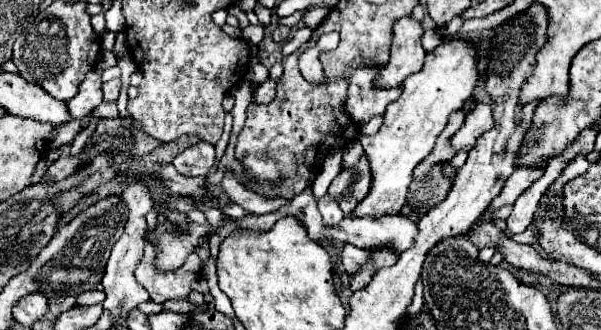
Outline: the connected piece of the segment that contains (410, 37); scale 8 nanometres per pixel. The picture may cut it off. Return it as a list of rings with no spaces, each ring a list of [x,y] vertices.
[[[412,16],[398,18],[392,26],[392,54],[390,62],[378,70],[378,86],[398,86],[404,82],[406,76],[420,70],[424,64],[424,48],[420,44],[420,38],[424,34],[422,22],[414,20]]]

